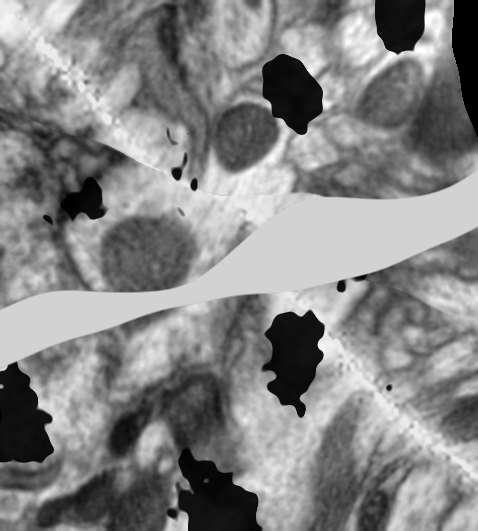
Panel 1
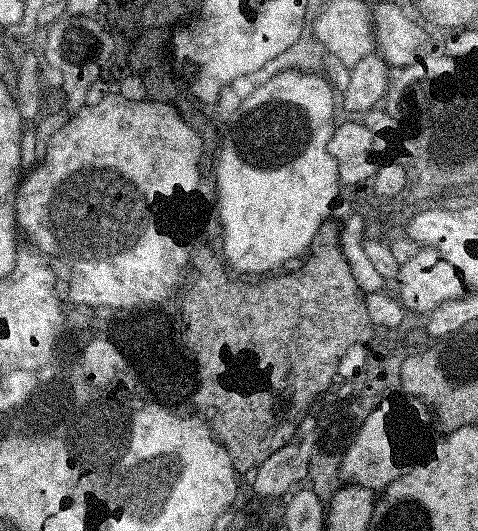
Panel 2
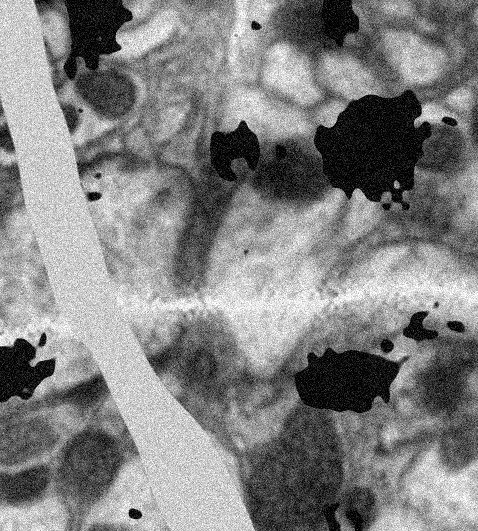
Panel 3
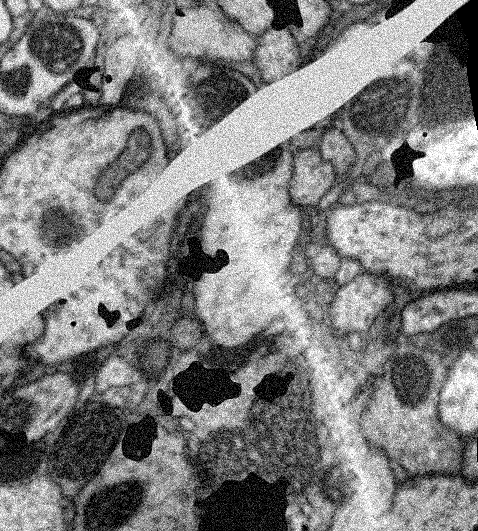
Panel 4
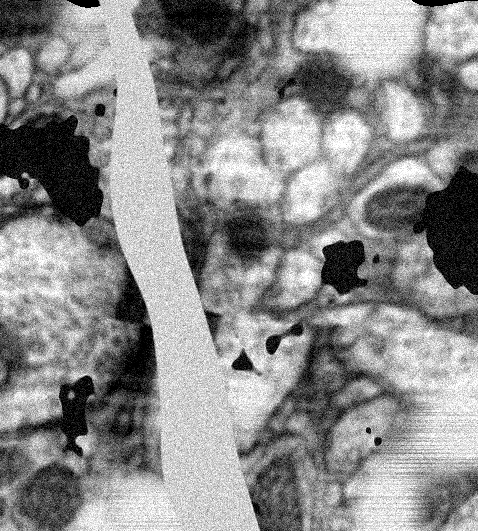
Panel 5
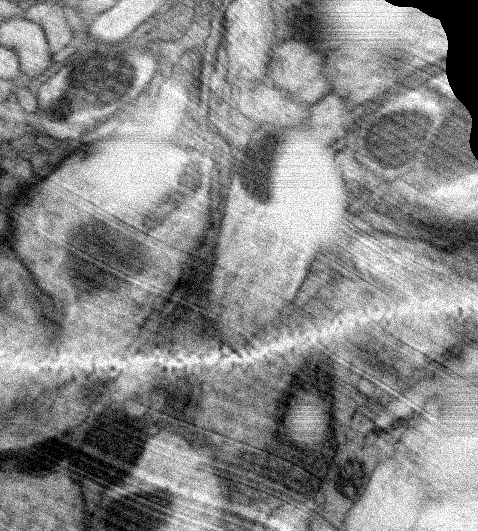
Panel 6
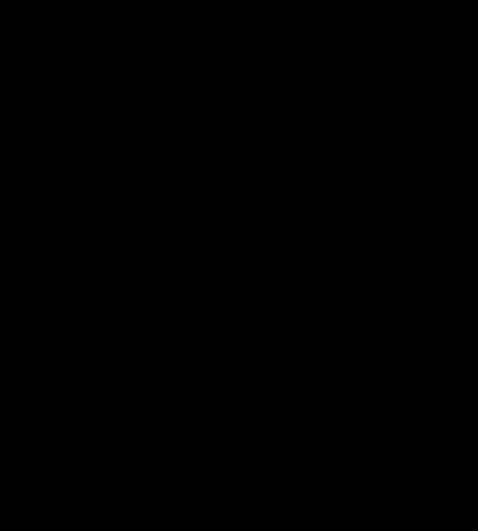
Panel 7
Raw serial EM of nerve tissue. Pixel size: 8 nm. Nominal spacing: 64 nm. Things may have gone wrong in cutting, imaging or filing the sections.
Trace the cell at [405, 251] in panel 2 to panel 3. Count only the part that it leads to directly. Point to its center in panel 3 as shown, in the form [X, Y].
[392, 318]

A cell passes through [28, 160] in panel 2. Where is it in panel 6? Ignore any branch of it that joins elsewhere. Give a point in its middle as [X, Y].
[23, 171]

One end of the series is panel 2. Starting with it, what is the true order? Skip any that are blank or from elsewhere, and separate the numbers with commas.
2, 1, 6, 4, 3, 5

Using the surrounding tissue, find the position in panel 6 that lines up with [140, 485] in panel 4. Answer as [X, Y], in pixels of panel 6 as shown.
[161, 502]

